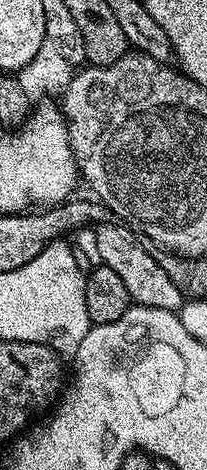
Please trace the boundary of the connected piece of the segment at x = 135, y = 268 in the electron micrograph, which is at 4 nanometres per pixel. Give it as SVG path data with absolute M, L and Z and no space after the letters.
M101 223L96 226L97 234L93 237L93 245L97 248L96 260L102 265L111 267L111 271L115 271L119 279L123 279L123 284L127 286L129 292L130 302L147 307L180 310L183 294L179 287L175 287L175 283L171 283L171 275L167 275L164 264L158 258L156 261L144 249L146 246L124 224L109 224Z

